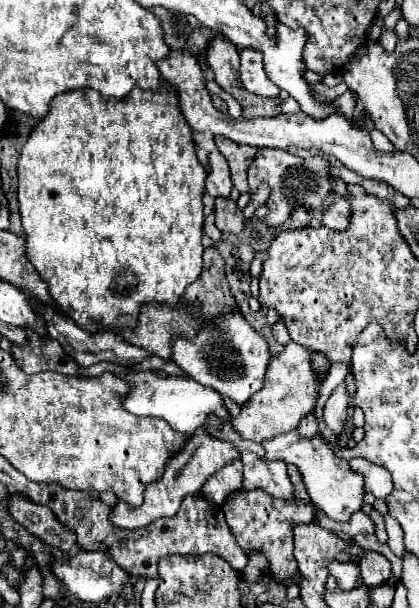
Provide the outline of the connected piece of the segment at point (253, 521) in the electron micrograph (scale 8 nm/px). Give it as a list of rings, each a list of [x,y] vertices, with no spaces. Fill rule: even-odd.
[[[288,466],[288,476],[294,484],[294,500],[274,498],[266,494],[264,490],[248,490],[248,492],[236,492],[228,502],[222,504],[222,512],[226,516],[226,522],[236,538],[238,544],[242,544],[244,552],[250,550],[262,550],[266,558],[270,558],[270,576],[274,582],[286,580],[298,572],[296,558],[292,554],[292,526],[302,522],[308,524],[314,520],[314,506],[310,506],[310,498],[306,490],[302,488],[302,476],[298,474],[296,466]]]

